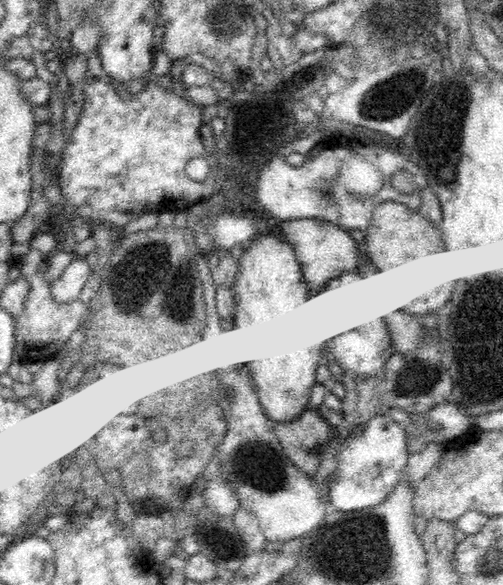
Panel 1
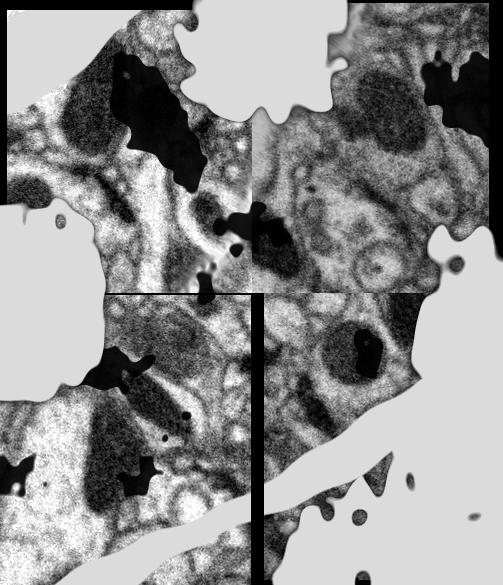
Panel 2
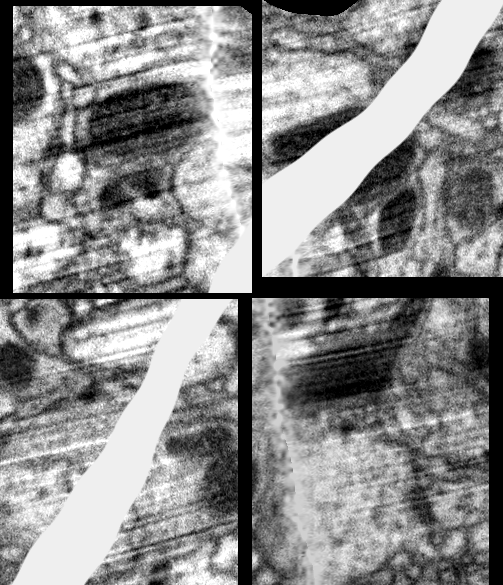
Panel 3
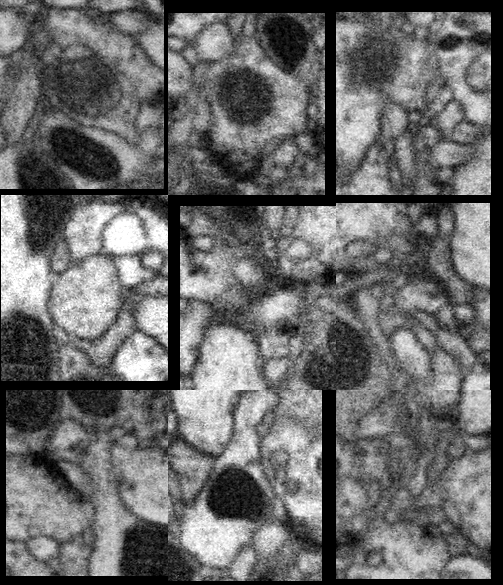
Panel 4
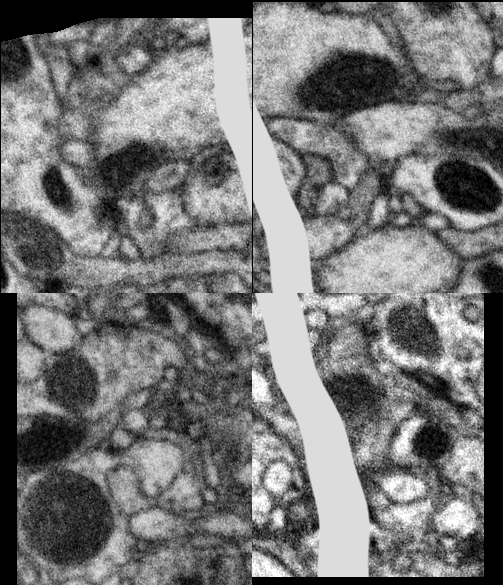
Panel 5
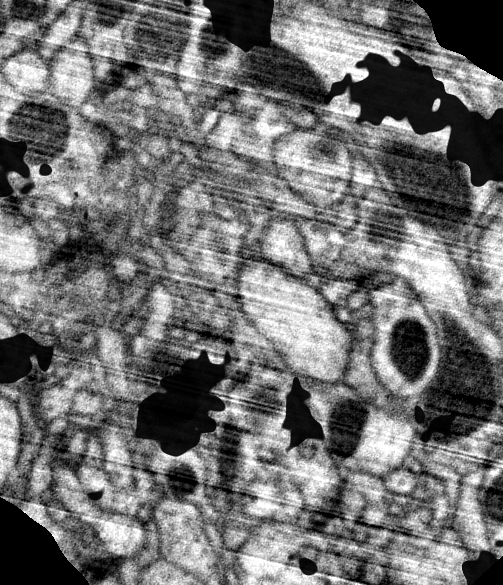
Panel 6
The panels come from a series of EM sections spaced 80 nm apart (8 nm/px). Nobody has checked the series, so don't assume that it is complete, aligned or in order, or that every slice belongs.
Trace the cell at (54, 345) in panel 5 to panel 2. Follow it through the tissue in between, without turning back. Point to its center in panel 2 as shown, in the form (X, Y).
(283, 318)

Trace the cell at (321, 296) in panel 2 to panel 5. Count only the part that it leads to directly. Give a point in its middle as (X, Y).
(24, 361)

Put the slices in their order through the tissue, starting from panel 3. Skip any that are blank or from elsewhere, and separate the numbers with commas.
3, 1, 4, 2, 6, 5

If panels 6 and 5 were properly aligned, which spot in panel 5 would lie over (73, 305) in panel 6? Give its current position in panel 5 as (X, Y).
(225, 450)

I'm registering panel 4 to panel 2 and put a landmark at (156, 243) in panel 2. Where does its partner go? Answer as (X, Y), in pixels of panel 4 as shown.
(109, 520)

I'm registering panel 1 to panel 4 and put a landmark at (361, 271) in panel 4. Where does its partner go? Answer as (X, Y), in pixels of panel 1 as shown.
(115, 205)

